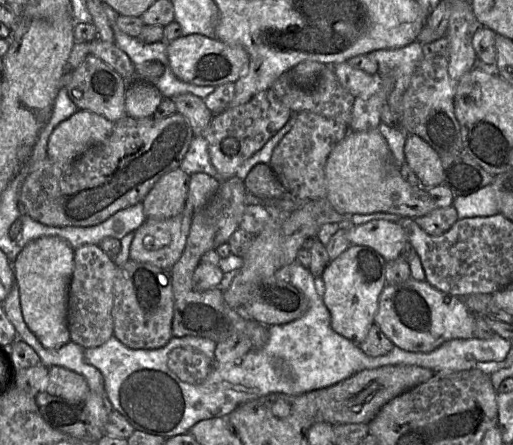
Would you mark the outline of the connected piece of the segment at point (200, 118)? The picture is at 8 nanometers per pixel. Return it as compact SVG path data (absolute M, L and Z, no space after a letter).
M190 93L176 95L172 99L177 113L188 121L194 136L203 136L214 115L205 105L204 99Z

